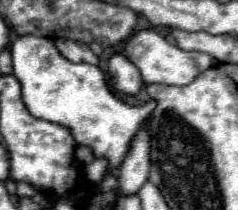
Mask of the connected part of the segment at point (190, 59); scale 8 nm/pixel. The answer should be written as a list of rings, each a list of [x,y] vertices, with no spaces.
[[[140,30],[136,32],[124,46],[122,54],[134,62],[134,66],[142,74],[144,84],[172,84],[182,86],[190,84],[202,70],[208,70],[212,64],[216,64],[214,58],[210,58],[204,52],[184,52],[176,44],[170,44],[164,36],[160,36],[154,30]]]

